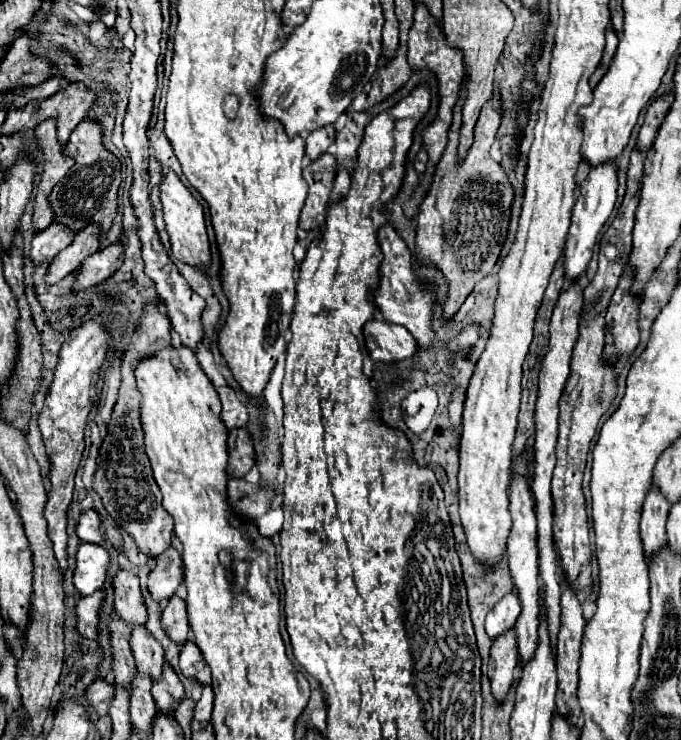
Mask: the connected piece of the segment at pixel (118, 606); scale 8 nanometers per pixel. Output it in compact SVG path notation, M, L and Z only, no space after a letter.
M117 571L113 575L113 589L115 589L115 611L121 615L121 619L135 627L135 623L145 625L147 623L147 611L139 589L139 577L133 571Z

